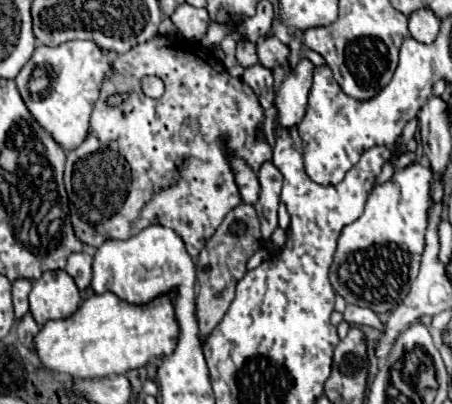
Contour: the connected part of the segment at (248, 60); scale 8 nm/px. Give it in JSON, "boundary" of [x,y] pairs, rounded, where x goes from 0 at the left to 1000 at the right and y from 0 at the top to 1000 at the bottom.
{"boundary":[[[527,97],[527,116],[522,116],[522,146],[535,166],[553,166],[571,156],[571,136],[566,136],[566,106],[549,101],[549,97]]]}

